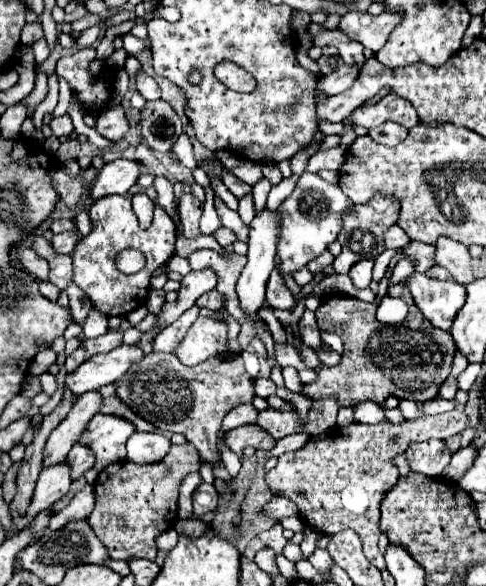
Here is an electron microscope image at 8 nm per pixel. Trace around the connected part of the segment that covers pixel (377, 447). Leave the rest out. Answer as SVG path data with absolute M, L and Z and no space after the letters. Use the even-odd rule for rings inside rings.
M453 409L443 415L423 415L419 419L391 423L381 421L377 425L351 423L347 427L331 427L321 435L311 437L299 451L279 457L275 469L267 471L265 481L273 495L291 499L303 523L319 529L323 535L335 535L341 529L353 529L363 541L365 557L379 569L385 569L385 559L377 547L381 497L399 479L399 469L393 463L397 455L403 455L411 443L429 439L447 439L463 433L469 419L465 411Z

